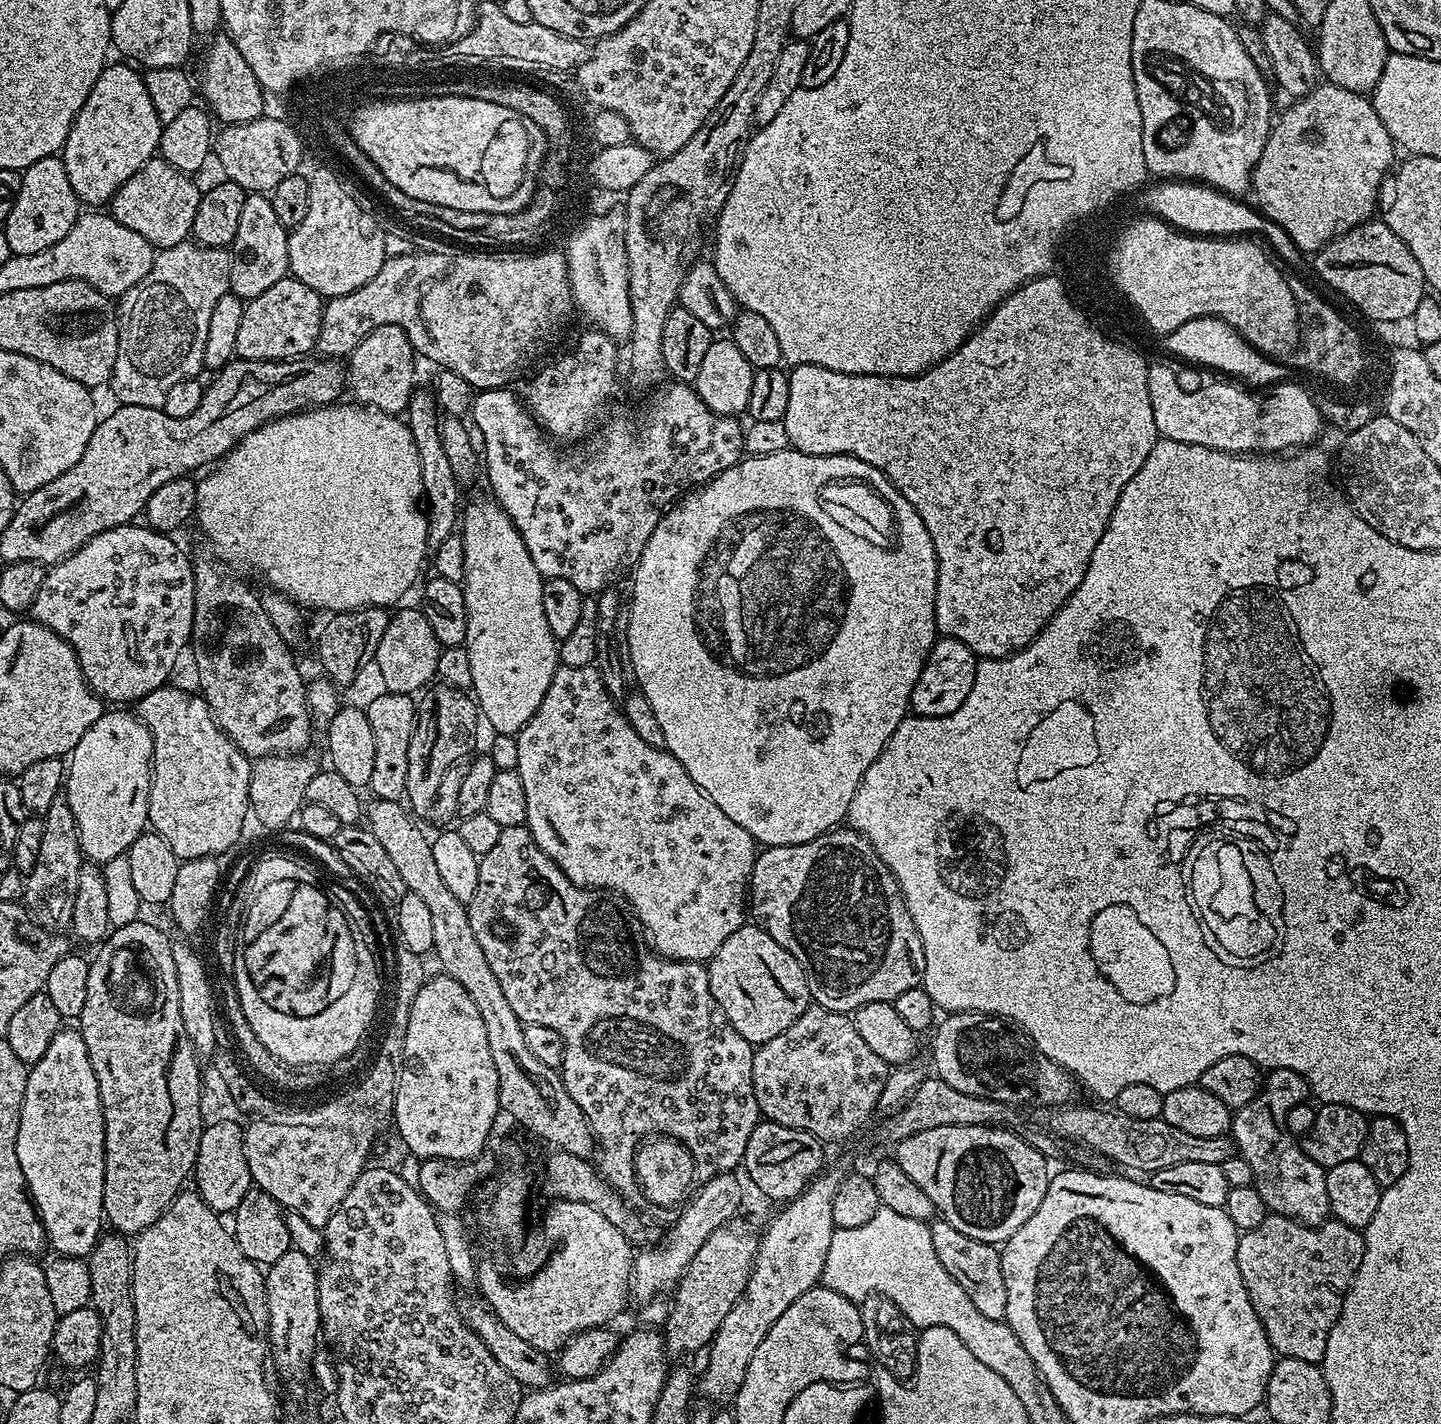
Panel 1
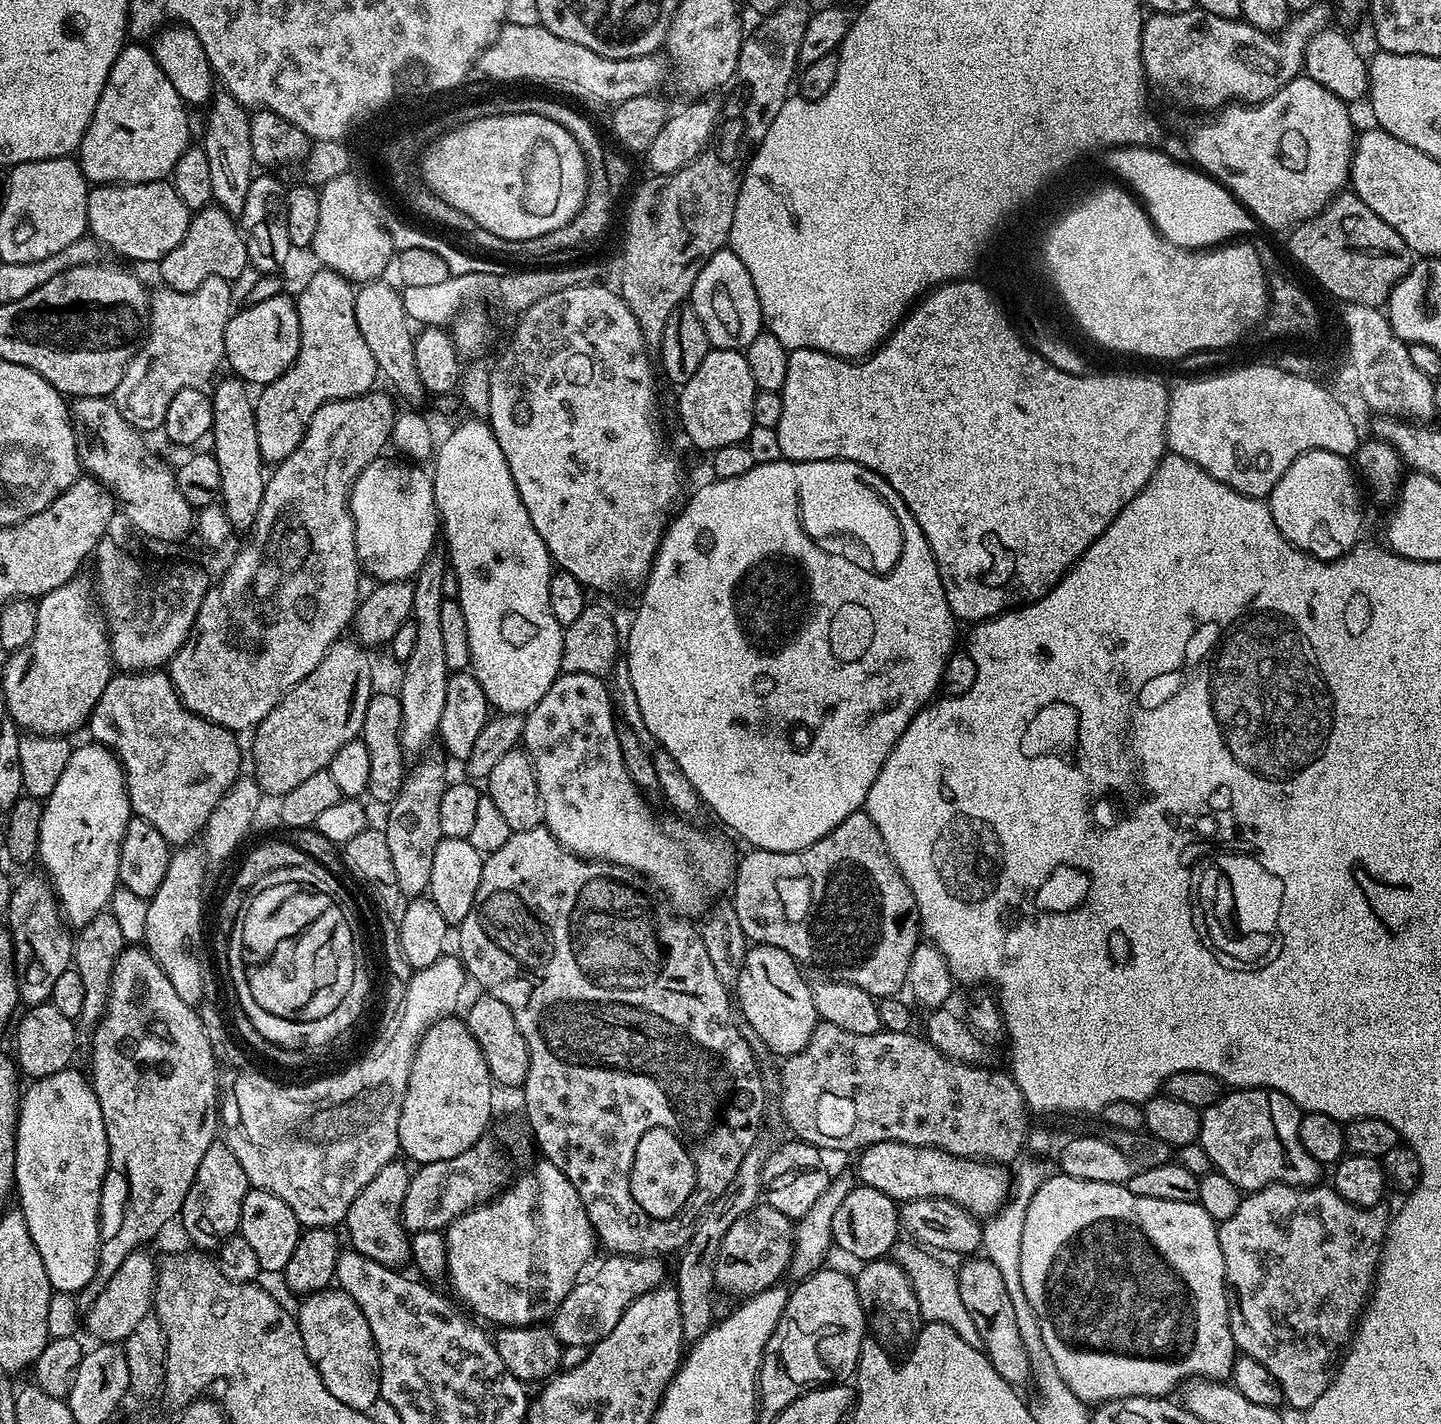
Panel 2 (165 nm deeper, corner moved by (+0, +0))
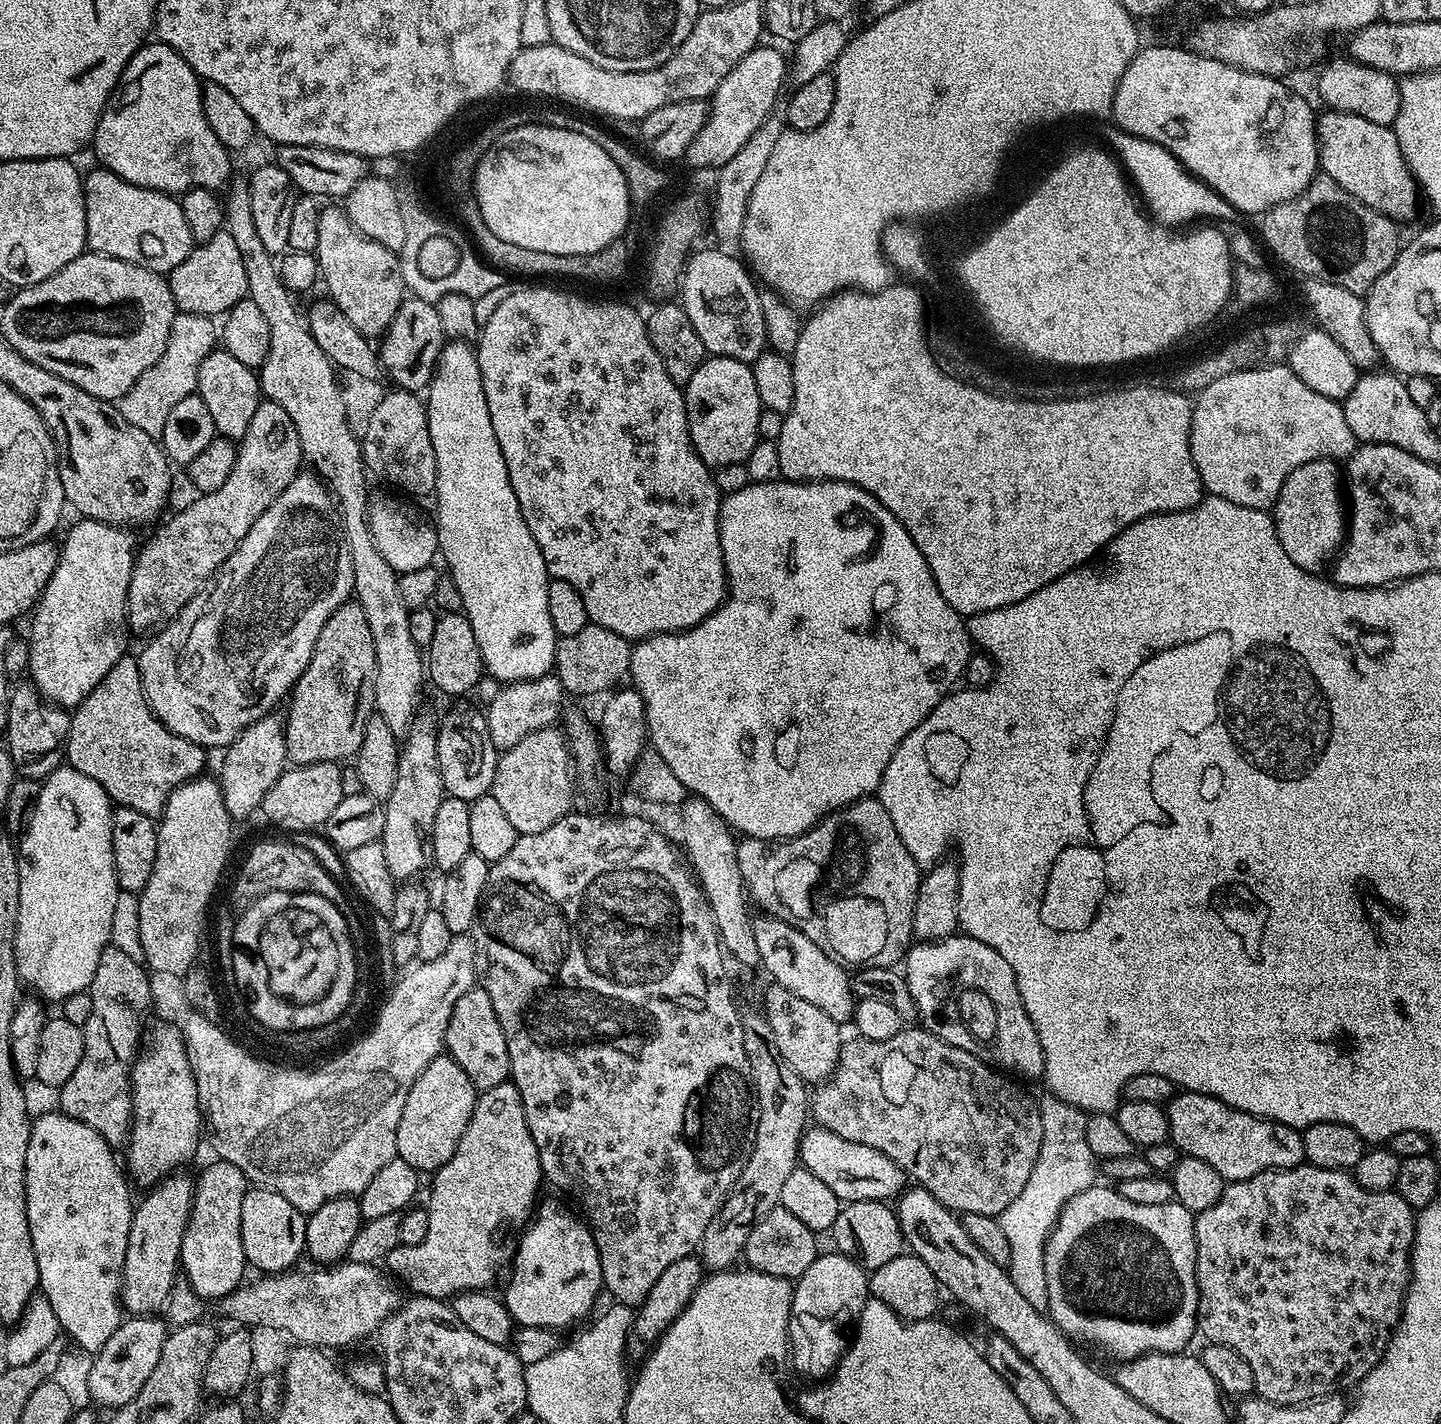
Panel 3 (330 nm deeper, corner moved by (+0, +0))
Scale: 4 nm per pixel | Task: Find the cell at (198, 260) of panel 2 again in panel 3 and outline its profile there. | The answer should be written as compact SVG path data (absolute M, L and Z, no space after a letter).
M226 230L214 234L214 238L210 238L210 242L195 245L192 253L186 258L186 262L174 266L174 270L167 273L166 279L170 286L170 294L174 294L177 309L180 312L189 312L199 316L223 317L248 294L246 266L242 266L242 254L238 254L238 245L234 243L234 238Z

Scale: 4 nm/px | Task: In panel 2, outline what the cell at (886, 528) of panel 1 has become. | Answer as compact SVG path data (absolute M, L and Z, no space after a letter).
M792 460L792 468L800 468L796 524L802 524L804 540L808 540L812 548L820 548L824 556L836 556L836 560L844 560L844 564L852 564L852 568L862 563L860 551L864 540L860 536L872 536L868 540L871 571L876 572L876 580L892 580L896 568L900 568L900 560L904 560L904 524L900 524L900 516L896 516L896 508L880 496L880 488L872 488L868 480L856 476L858 465L849 460Z

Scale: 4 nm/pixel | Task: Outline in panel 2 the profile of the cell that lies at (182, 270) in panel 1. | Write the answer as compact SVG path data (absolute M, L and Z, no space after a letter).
M210 278L198 286L193 292L179 292L173 288L157 287L157 292L151 293L148 301L148 334L144 337L134 358L126 366L122 374L122 382L118 382L112 391L111 401L116 405L118 414L130 422L130 426L141 434L149 434L163 429L166 410L178 390L187 388L204 388L207 380L216 372L219 364L225 363L224 335L226 322L234 311L232 305L233 285L222 278Z

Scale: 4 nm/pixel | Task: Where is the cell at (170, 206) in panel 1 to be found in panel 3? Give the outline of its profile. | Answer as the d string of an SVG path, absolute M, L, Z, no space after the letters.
M96 166L92 173L83 177L84 205L86 206L86 238L87 247L102 256L118 258L122 262L137 264L148 268L151 272L167 274L174 270L193 250L190 226L186 226L186 218L182 215L182 206L175 195L150 190L142 186L134 186L103 166Z

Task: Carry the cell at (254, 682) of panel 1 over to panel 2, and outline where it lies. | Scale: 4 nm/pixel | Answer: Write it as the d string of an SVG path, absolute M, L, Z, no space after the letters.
M77 396L71 401L70 415L76 453L80 459L81 469L97 484L103 486L114 497L117 505L122 509L122 516L129 520L138 531L152 540L180 540L194 524L194 509L188 505L186 498L182 498L182 490L178 490L175 471L164 460L159 460L148 449L143 435L118 414L116 405L111 399L102 396Z

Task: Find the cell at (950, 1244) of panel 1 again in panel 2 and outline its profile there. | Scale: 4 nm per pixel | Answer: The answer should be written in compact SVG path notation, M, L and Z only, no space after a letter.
M980 1254L965 1259L961 1264L964 1265L958 1268L956 1277L962 1306L966 1306L970 1318L974 1318L974 1326L978 1326L984 1355L1008 1384L1021 1386L1027 1380L1029 1383L1033 1379L1030 1358L1026 1358L1026 1346L1022 1346L1018 1326L1014 1326L1014 1306L1010 1303L1010 1294L1006 1294L1006 1282L1002 1282L1002 1274L998 1274L998 1266Z

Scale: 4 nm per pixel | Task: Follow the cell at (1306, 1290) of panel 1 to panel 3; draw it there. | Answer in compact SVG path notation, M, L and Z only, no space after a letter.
M1310 1163L1299 1164L1296 1168L1273 1168L1271 1172L1263 1172L1254 1178L1245 1180L1234 1180L1224 1185L1222 1198L1210 1210L1195 1213L1196 1218L1196 1281L1200 1291L1200 1315L1198 1317L1198 1332L1203 1339L1210 1344L1225 1344L1230 1346L1230 1350L1238 1350L1238 1354L1250 1366L1250 1374L1254 1374L1254 1392L1264 1400L1269 1400L1275 1404L1306 1404L1310 1400L1318 1400L1321 1396L1328 1395L1329 1392L1344 1390L1347 1384L1359 1385L1364 1375L1375 1368L1384 1356L1384 1351L1388 1349L1388 1344L1392 1340L1392 1333L1400 1324L1400 1314L1404 1310L1404 1296L1408 1292L1408 1281L1412 1278L1412 1244L1416 1240L1416 1218L1417 1213L1403 1200L1394 1190L1390 1192L1375 1192L1366 1190L1358 1186L1355 1175L1338 1170L1326 1170Z

